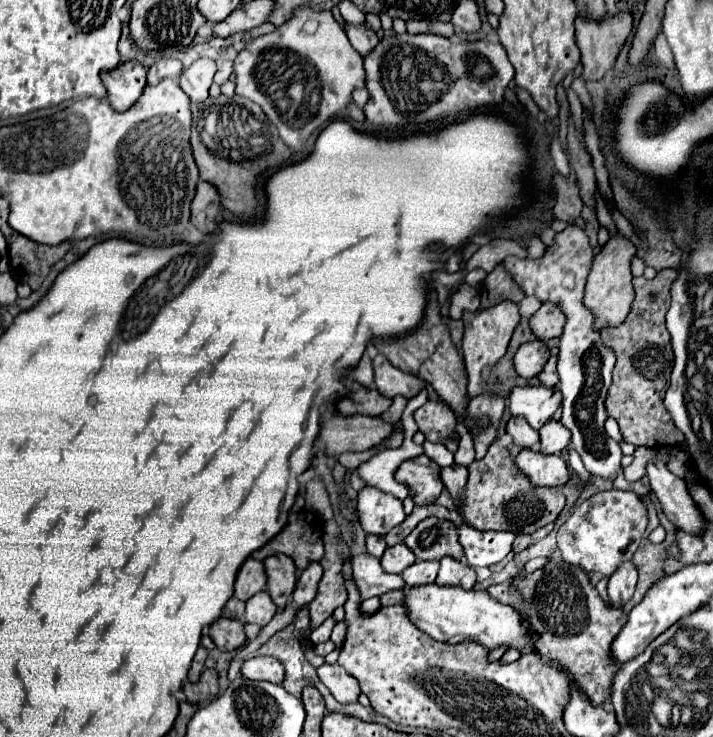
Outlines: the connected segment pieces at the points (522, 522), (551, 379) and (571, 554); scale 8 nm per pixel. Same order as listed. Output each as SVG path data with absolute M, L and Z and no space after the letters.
M493 442L487 456L481 462L469 466L469 482L459 514L477 530L507 530L515 534L533 534L535 530L557 520L565 506L565 496L561 488L537 488L533 486L533 506L531 504L531 482L519 472L509 450Z
M551 356L551 358L547 360L543 372L539 372L537 378L541 380L543 386L549 386L549 388L553 388L553 386L559 382L559 376L557 376L557 358L555 358L555 356Z
M629 490L599 492L581 502L559 528L557 542L563 560L579 564L589 574L599 572L609 578L611 572L615 572L615 568L623 560L633 558L633 552L639 548L643 532L647 528L647 520L649 520L647 508L635 492Z

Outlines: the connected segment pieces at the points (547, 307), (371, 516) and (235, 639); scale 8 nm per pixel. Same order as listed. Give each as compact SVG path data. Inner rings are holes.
M545 302L533 316L531 316L531 330L533 334L547 342L551 338L559 338L563 334L563 326L565 326L565 314L559 306Z
M365 486L359 492L357 512L361 528L375 536L385 536L405 520L403 504L393 494L381 492L373 486Z
M219 618L211 630L209 630L211 640L215 642L215 646L223 652L231 652L237 650L245 644L245 630L243 624L239 620L231 620L231 618Z

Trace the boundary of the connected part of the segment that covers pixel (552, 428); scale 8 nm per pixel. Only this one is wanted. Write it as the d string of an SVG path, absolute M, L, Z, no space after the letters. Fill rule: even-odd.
M549 420L541 430L541 452L543 454L559 454L571 440L571 434L561 422Z

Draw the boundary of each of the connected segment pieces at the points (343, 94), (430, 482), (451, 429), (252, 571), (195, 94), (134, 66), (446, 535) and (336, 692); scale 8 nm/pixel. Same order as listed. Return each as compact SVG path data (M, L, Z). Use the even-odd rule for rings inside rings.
M303 6L295 8L295 14L285 24L271 34L251 40L239 52L235 58L235 76L235 92L259 104L277 126L279 138L293 150L301 150L309 136L321 132L327 122L345 112L347 104L353 102L351 92L365 86L363 58L347 40L341 24L331 12L317 12ZM271 48L295 52L295 60L273 60L273 54L263 54ZM275 86L281 86L279 92L275 92ZM283 96L289 100L287 108L279 108L279 98Z
M419 456L413 460L405 460L397 468L395 480L409 488L409 494L417 506L427 506L433 504L443 490L439 472L441 468L431 458Z
M425 402L415 412L415 422L429 442L439 442L447 450L457 452L457 446L459 446L459 440L455 438L457 420L455 420L455 414L447 408L447 404Z
M249 558L239 570L239 576L235 582L235 598L247 602L251 596L265 590L265 586L267 586L267 574L265 574L263 562Z
M199 58L181 72L179 86L193 102L199 102L209 96L213 76L215 76L215 62L209 58Z
M129 60L115 66L113 70L101 72L101 80L107 88L107 98L111 108L115 112L125 112L127 108L131 108L131 104L139 100L143 88L147 86L145 78L147 70L137 60Z
M427 518L419 522L417 528L405 538L405 544L417 556L417 560L441 560L443 556L451 556L455 560L463 558L463 548L457 540L457 528L451 522L439 520L439 518Z
M323 664L317 668L317 676L321 678L321 682L331 690L333 698L341 704L349 704L349 702L357 702L361 690L359 684L347 676L345 668L339 664Z

